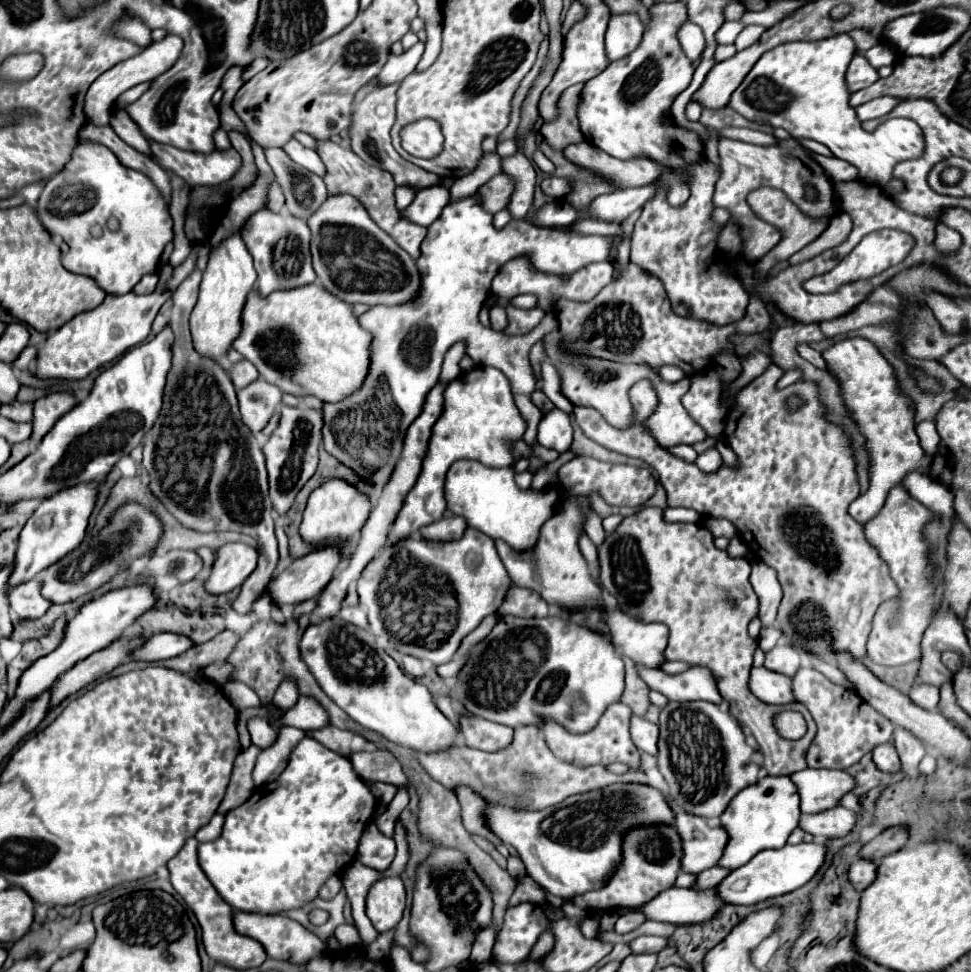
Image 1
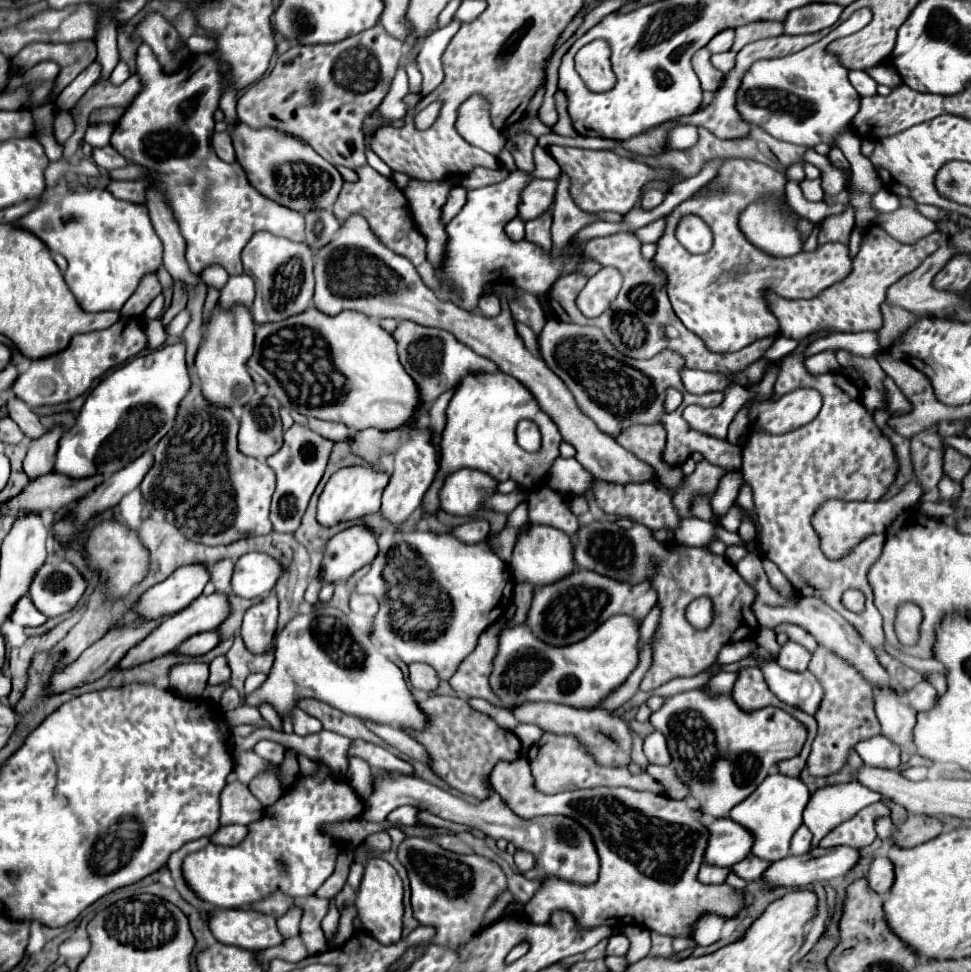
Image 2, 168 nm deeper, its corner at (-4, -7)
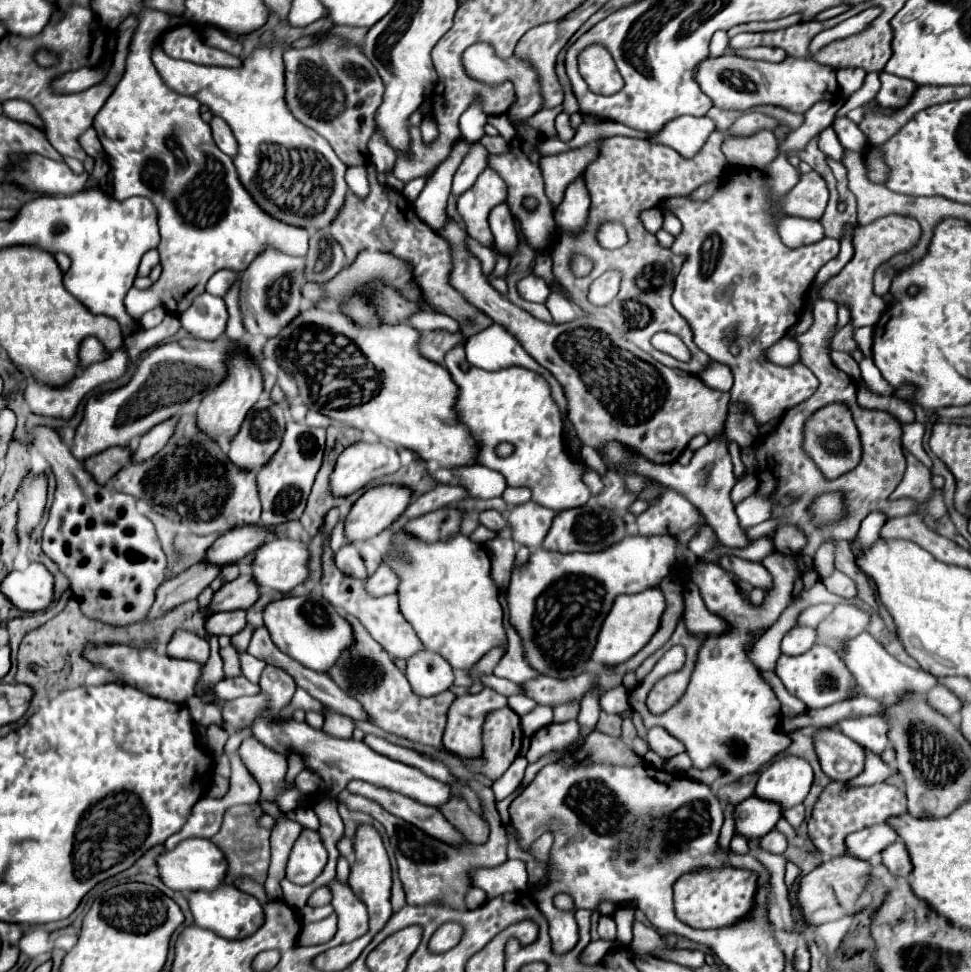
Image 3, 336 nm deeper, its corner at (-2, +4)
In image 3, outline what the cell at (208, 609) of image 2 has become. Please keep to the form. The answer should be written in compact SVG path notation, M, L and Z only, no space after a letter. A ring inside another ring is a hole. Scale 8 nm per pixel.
M242 574L236 580L224 584L220 590L214 592L206 614L248 610L256 600L258 600L258 586L254 584L250 574Z

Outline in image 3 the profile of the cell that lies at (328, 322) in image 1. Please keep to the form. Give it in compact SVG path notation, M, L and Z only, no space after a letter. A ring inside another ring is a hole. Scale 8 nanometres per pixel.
M316 306L302 310L298 324L300 322L306 328L320 328L334 334L344 334L358 346L358 350L378 372L378 390L366 404L346 408L332 408L334 404L328 404L330 408L326 408L326 404L318 404L318 412L326 414L332 420L352 424L358 430L372 432L384 444L416 450L424 460L436 460L444 468L476 464L474 440L454 414L452 404L456 402L456 384L452 382L450 372L444 366L438 366L420 356L416 348L420 336L418 330L408 324L388 322L358 326L342 310L330 312Z

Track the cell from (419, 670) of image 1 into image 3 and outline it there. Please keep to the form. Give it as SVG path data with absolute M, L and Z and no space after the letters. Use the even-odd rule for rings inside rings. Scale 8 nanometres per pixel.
M428 650L416 652L408 658L406 676L412 690L420 696L436 696L448 690L454 682L452 666L440 654Z

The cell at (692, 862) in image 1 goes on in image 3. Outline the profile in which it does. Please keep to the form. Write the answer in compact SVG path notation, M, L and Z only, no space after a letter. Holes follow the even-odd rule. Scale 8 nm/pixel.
M756 796L734 806L734 834L742 834L746 840L762 838L776 826L778 820L780 808Z

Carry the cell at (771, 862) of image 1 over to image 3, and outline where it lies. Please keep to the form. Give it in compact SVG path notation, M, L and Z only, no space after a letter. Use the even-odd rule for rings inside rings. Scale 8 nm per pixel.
M878 824L864 828L860 832L852 832L846 836L846 854L856 856L858 860L868 860L874 854L880 854L888 844L896 842L898 836L888 824Z

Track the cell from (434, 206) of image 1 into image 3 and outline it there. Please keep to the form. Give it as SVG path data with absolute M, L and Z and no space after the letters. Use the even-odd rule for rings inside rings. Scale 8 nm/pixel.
M474 142L474 148L462 160L460 168L454 174L452 196L460 196L462 192L466 192L474 184L474 180L478 178L478 174L486 168L486 156L488 156L488 152L478 142Z

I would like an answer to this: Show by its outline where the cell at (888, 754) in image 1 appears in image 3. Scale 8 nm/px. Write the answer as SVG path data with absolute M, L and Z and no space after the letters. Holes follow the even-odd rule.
M880 716L848 718L848 720L842 720L838 726L848 738L852 738L862 748L866 748L878 756L880 756L880 752L884 752L884 748L890 746L888 724Z

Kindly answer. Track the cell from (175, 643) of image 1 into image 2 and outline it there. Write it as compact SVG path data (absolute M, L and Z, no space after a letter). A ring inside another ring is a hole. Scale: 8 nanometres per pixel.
M208 631L208 633L198 633L192 635L190 639L186 639L186 643L182 643L182 647L178 647L178 651L182 651L184 655L204 655L210 649L214 649L220 643L220 633L218 631Z

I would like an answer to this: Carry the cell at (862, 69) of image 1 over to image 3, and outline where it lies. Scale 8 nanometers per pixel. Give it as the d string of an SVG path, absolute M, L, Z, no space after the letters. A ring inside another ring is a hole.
M840 68L838 70L838 84L844 96L852 96L864 84L866 72L862 68Z

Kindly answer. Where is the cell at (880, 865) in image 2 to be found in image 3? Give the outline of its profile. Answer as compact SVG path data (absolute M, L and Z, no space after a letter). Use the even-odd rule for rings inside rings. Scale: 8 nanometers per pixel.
M900 840L896 844L890 844L888 848L884 848L884 852L882 852L882 864L894 876L908 876L910 870L912 870L906 846Z

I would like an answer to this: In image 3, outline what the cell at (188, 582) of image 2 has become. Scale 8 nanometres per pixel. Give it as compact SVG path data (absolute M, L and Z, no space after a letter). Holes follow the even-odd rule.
M256 526L234 528L224 536L220 536L206 550L204 560L208 560L210 564L222 564L222 566L242 560L248 554L252 554L260 544L264 544L264 540L266 540L264 528L256 528Z

